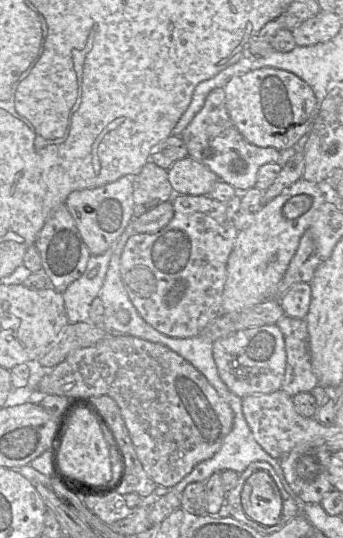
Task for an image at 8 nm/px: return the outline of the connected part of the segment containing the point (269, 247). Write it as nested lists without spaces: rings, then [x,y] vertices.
[[[301,178],[265,203],[249,225],[238,231],[226,264],[223,313],[241,311],[265,300],[276,299],[276,287],[295,255],[300,238],[325,201],[318,184]]]

